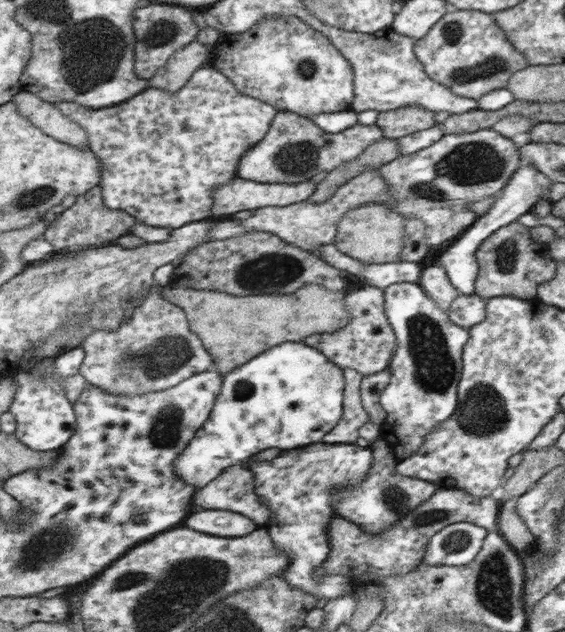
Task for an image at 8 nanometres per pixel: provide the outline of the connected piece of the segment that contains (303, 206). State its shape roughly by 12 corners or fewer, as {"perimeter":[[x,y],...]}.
{"perimeter":[[368,167],[326,202],[262,207],[238,224],[317,253],[348,211],[385,203]]}

